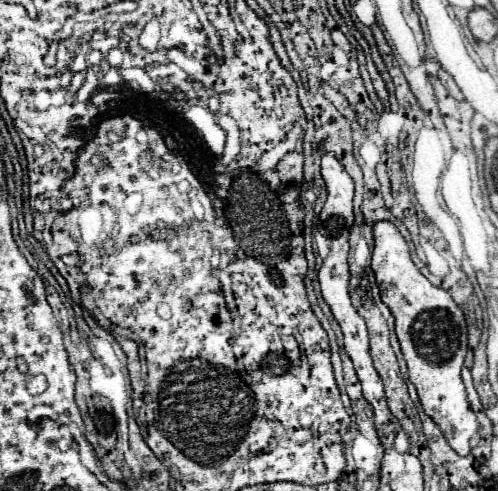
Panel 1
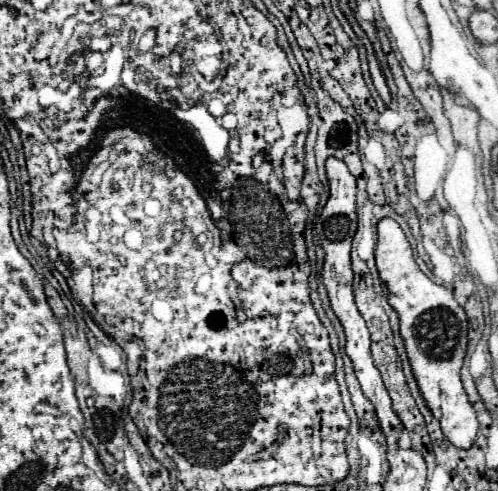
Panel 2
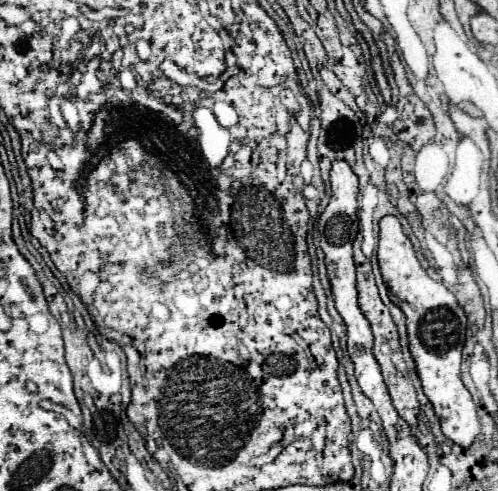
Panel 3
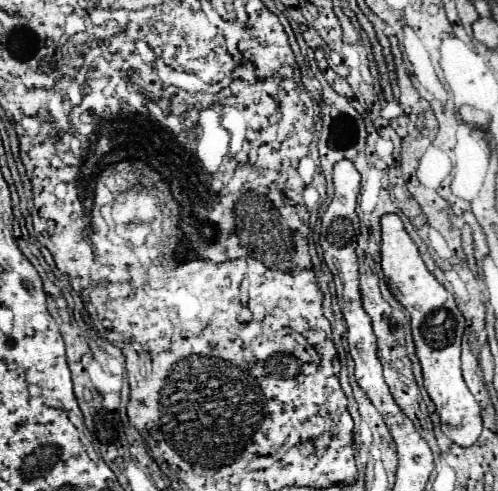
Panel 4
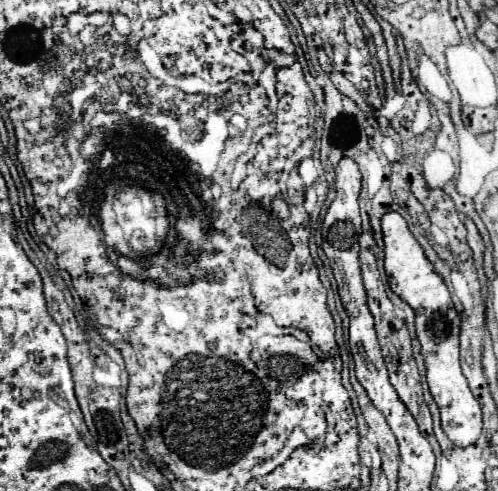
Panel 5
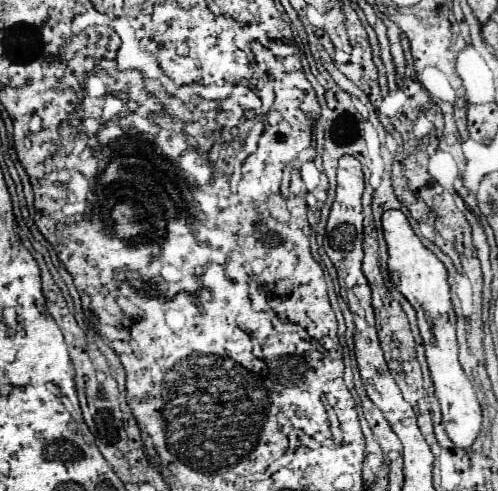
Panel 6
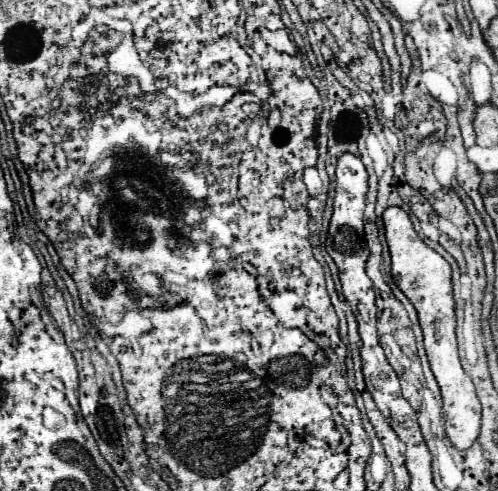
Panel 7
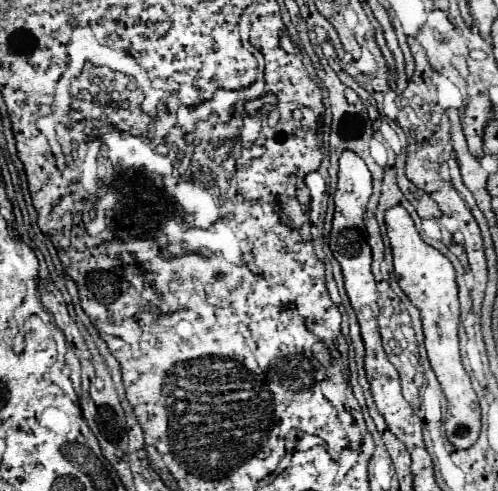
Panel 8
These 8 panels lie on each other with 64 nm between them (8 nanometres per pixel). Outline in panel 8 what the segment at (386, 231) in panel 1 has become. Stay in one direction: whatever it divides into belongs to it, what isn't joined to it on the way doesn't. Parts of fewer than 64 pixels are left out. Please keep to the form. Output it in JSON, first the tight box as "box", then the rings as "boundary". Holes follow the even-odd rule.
{"box":[386,206,480,448],"boundary":[[[394,206],[386,212],[388,238],[394,256],[394,270],[398,276],[398,284],[402,292],[410,298],[410,302],[420,310],[424,336],[426,336],[426,352],[430,358],[430,366],[442,386],[442,392],[448,400],[446,414],[446,438],[456,448],[470,448],[480,434],[480,404],[476,392],[470,384],[470,376],[466,374],[460,362],[458,350],[458,322],[460,322],[460,302],[458,302],[458,284],[452,262],[440,254],[436,248],[428,246],[416,226],[412,216],[402,206]]]}

